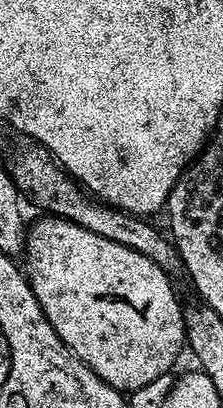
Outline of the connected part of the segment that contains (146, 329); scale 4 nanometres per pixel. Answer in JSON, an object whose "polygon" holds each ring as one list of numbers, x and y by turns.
{"polygon":[[46,215,42,218,44,218,43,221,38,221,34,226,32,224,29,226,24,242,24,258,26,257,24,269,28,274,30,290,36,295,43,315,46,316,48,323,54,328,63,345,69,347,70,352,79,357,93,371,95,377,99,377,101,381,105,381,107,385,111,385,119,391,139,389,144,387,144,383,152,383,152,379,171,372,175,368,173,365,174,360,178,357,178,352,184,349,187,344,184,305,178,302,178,297,174,294,174,285,170,282,171,274,161,269,152,258,145,257,140,251,104,239,103,236,93,234,92,231,88,231,63,217]]}

